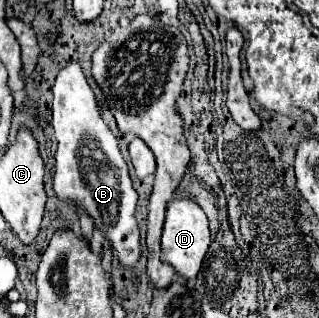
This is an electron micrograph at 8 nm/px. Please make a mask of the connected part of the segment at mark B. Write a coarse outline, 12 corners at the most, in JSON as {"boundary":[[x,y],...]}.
{"boundary":[[78,63],[58,71],[54,191],[134,267],[138,195]]}

